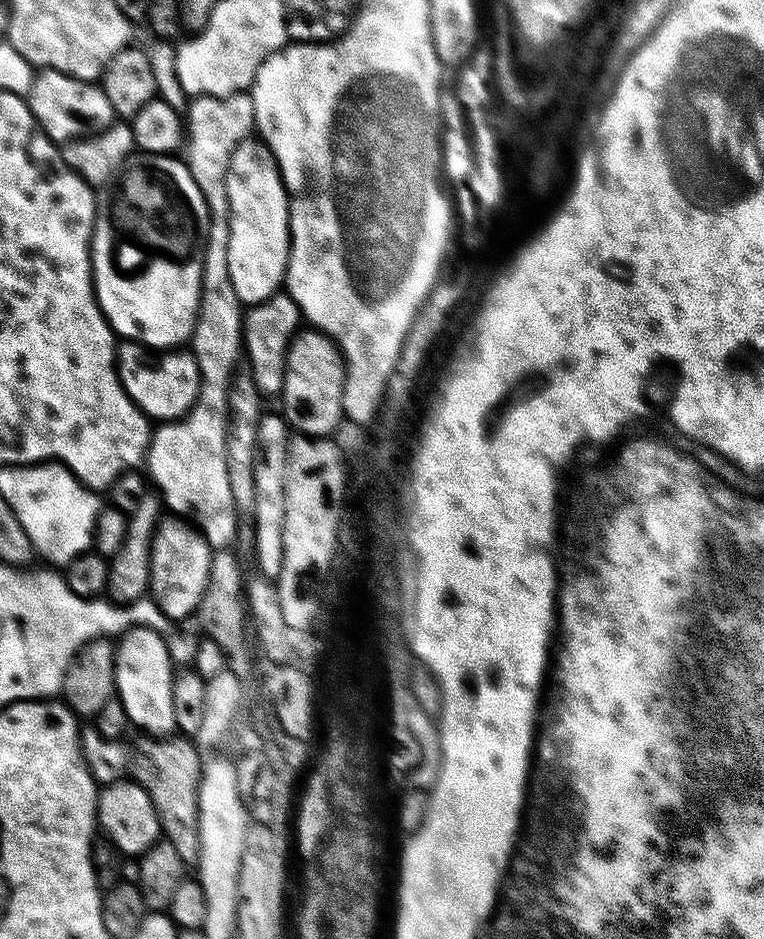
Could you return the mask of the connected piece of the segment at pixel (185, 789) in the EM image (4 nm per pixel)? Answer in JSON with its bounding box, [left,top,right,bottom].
[138,734,201,857]

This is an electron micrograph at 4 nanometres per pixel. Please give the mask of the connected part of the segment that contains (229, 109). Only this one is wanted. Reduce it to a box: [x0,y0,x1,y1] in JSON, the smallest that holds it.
[186,94,253,206]

